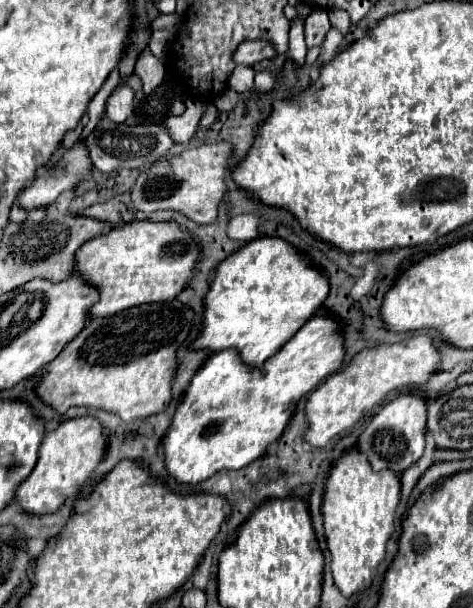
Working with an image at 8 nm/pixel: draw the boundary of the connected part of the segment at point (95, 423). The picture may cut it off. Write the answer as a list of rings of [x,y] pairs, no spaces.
[[[74,417],[66,419],[58,429],[48,431],[38,453],[38,463],[30,477],[18,487],[16,499],[28,513],[44,515],[56,513],[68,497],[78,499],[90,473],[104,461],[108,453],[108,439],[104,427],[96,417]]]

